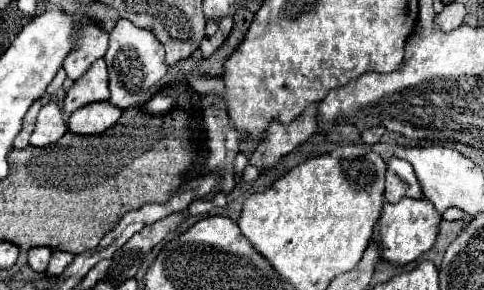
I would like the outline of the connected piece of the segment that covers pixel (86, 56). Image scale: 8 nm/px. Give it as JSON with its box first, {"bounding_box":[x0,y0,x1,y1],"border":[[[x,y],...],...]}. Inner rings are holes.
{"bounding_box":[63,23,109,81],"border":[[[87,23],[77,31],[75,43],[77,43],[77,49],[73,53],[69,53],[69,57],[63,63],[67,77],[73,81],[77,81],[91,67],[93,61],[97,61],[105,55],[107,43],[109,43],[109,33],[99,29],[95,23]]]}

